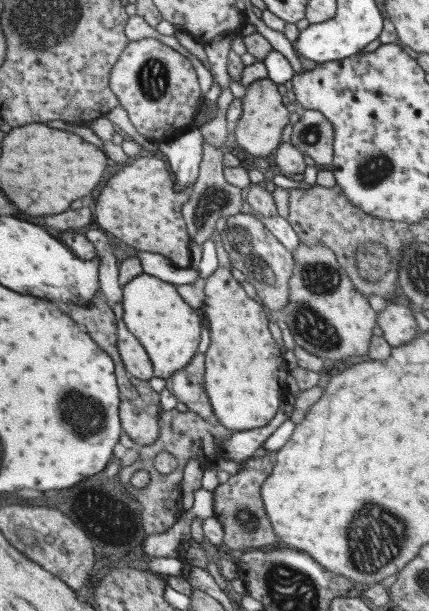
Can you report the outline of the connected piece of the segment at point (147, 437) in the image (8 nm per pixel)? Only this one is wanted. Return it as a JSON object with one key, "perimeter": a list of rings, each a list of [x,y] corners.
{"perimeter":[[[120,401],[118,418],[120,421],[120,428],[134,444],[139,444],[144,447],[147,444],[152,444],[158,437],[157,418],[149,417],[149,414],[143,411],[141,402]]]}

